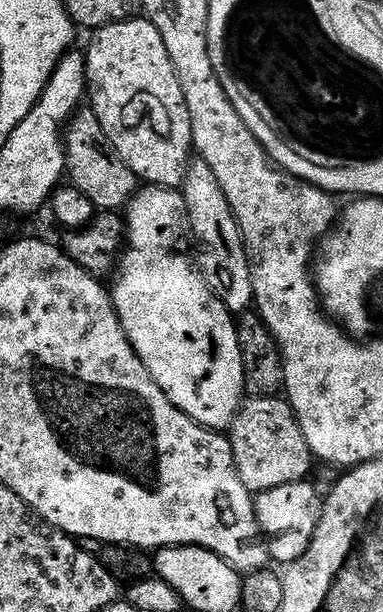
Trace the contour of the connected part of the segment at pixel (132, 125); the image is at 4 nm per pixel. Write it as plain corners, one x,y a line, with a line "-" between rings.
131,18
100,26
89,36
90,41
84,47
88,106
96,118
100,118
100,126
104,126
108,142
112,142
116,154
120,154
139,181
160,188
178,188
186,176
186,165
192,159
190,119
176,70
168,58
168,50
164,50
160,30
156,30
150,20

